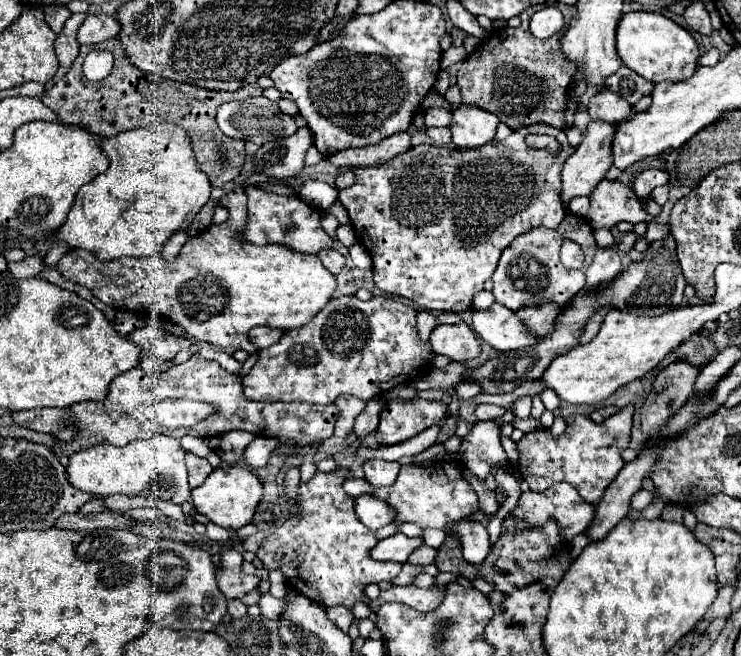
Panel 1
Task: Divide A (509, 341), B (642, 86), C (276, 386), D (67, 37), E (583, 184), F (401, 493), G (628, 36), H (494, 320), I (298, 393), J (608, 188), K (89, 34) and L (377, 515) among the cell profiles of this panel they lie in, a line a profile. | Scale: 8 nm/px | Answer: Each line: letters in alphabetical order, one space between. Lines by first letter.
A H
B
C I
D
E
F
G
J
K
L

